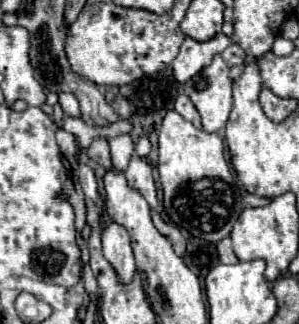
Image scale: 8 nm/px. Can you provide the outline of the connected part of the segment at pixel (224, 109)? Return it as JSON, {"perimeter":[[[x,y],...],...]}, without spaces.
{"perimeter":[[[215,56],[207,68],[197,72],[185,84],[185,94],[199,110],[205,132],[219,132],[221,128],[225,128],[233,106],[231,82],[233,80],[229,78],[229,66],[221,56]]]}

